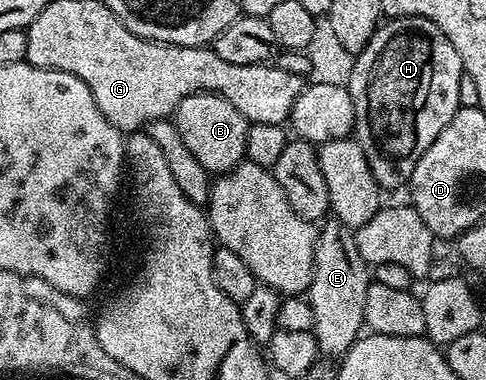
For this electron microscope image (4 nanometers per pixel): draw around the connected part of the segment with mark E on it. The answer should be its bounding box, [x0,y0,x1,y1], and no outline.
[307,220,371,360]

